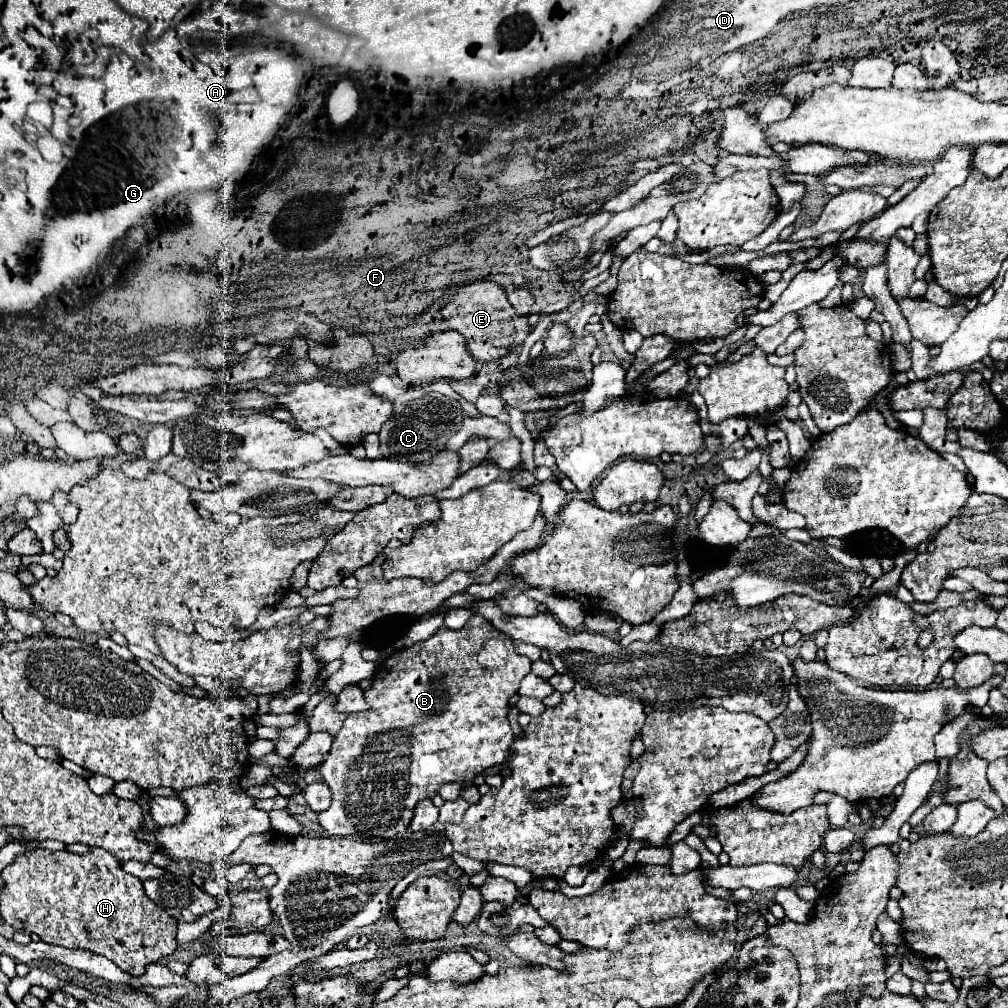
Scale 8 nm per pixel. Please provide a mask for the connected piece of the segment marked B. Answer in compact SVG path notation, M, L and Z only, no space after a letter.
M473 614L461 630L441 626L431 638L411 648L395 650L379 662L371 686L364 691L369 710L347 714L327 760L319 768L333 794L331 806L319 814L319 824L331 836L369 840L375 834L385 840L399 838L409 830L419 800L433 798L447 782L471 780L485 768L505 760L513 744L513 732L507 722L509 700L517 694L521 678L531 672L531 660L517 654L513 638L508 639L485 618Z

